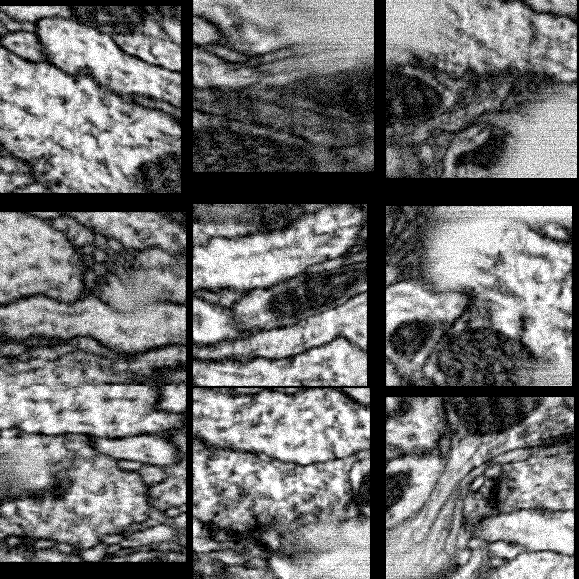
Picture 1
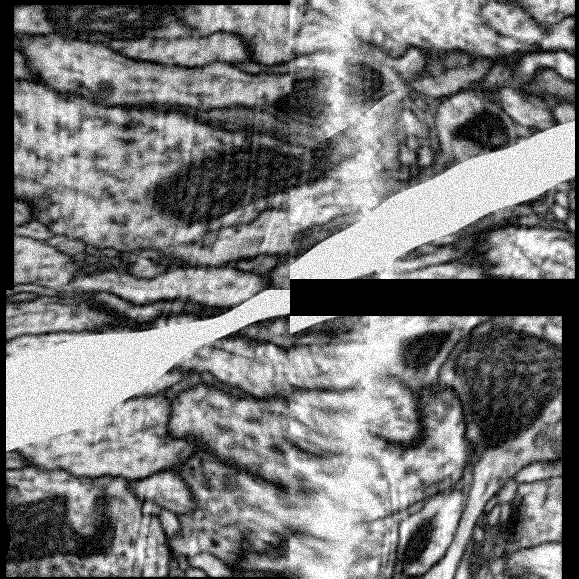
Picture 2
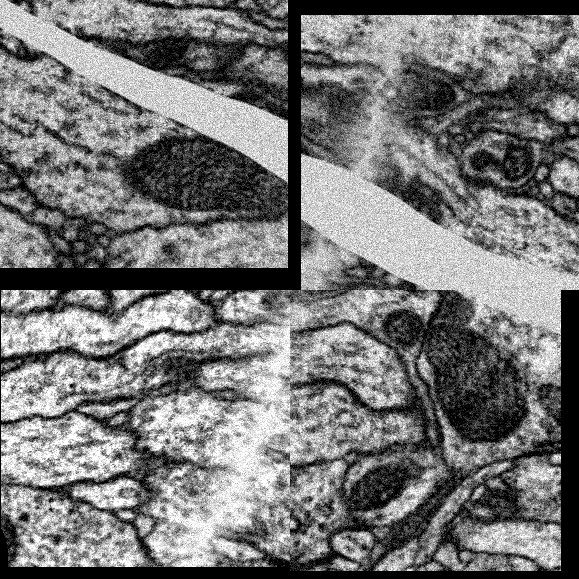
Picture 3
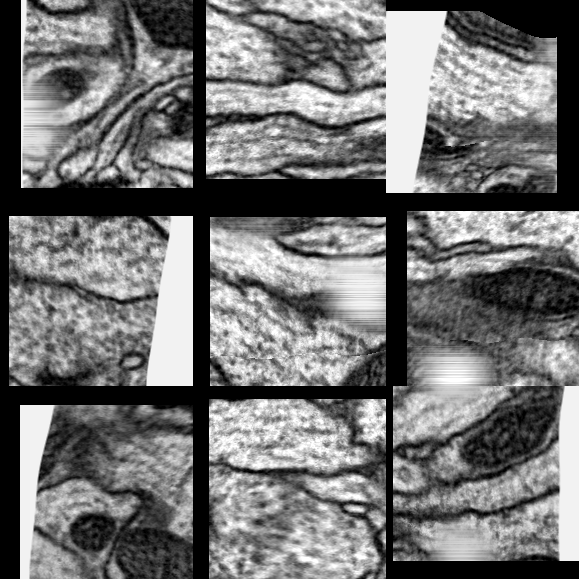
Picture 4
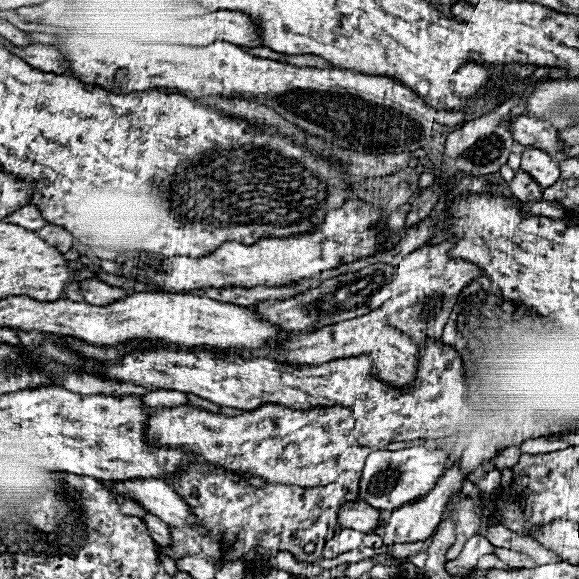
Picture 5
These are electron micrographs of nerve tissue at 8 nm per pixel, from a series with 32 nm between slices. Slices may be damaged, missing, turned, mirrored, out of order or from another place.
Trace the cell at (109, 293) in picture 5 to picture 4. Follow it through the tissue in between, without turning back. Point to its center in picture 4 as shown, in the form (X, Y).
(325, 73)

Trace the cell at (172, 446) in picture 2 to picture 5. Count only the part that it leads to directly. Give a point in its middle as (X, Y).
(54, 428)

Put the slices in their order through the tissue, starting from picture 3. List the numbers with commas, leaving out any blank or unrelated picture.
3, 4, 1, 2, 5

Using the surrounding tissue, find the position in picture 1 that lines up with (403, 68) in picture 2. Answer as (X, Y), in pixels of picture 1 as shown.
(460, 88)

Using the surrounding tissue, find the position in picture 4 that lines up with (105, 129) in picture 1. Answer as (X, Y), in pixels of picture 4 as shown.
(286, 346)

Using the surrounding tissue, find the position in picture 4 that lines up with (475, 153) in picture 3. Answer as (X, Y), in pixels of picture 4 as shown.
(492, 185)

